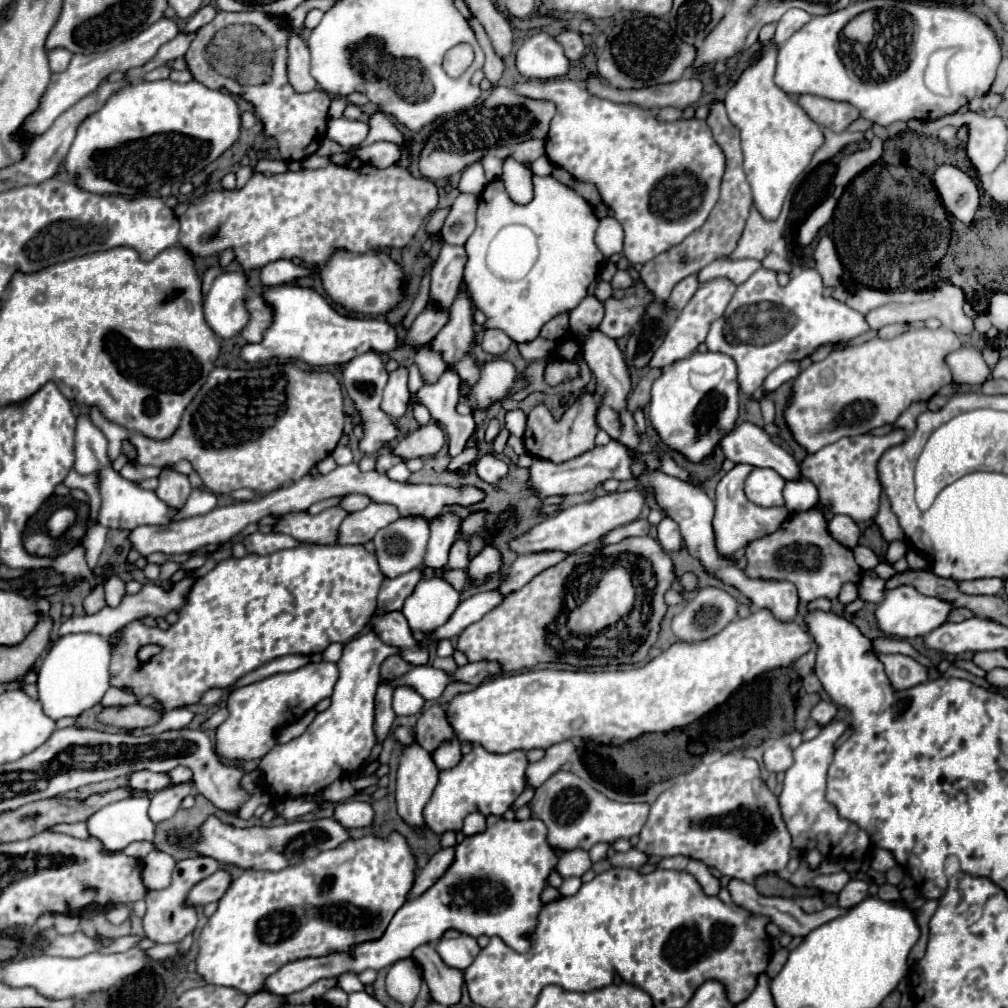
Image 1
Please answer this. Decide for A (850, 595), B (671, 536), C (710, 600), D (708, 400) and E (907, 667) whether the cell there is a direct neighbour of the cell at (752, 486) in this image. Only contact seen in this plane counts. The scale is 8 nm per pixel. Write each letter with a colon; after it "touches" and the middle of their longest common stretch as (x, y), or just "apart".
A: apart
B: apart
C: apart
D: apart
E: apart

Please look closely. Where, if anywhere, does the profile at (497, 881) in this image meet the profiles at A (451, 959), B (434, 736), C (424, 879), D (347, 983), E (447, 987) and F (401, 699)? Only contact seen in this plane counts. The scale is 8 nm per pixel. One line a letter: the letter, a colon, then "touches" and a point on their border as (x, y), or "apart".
A: touches (469, 935)
B: apart
C: touches (437, 880)
D: touches (347, 972)
E: touches (420, 945)
F: apart

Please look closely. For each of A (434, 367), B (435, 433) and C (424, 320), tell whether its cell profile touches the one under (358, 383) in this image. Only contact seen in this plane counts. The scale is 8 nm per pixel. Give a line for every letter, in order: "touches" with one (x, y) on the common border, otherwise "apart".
A: apart
B: touches (396, 440)
C: apart

